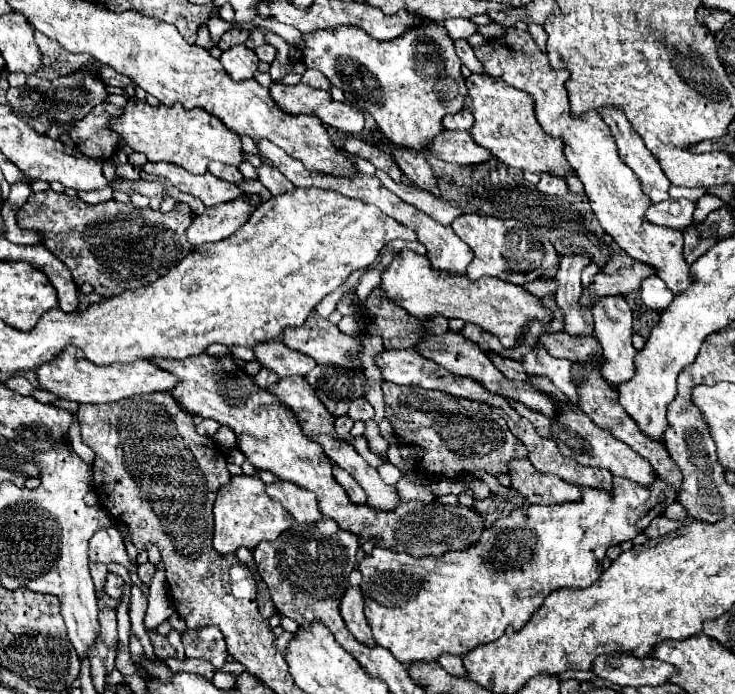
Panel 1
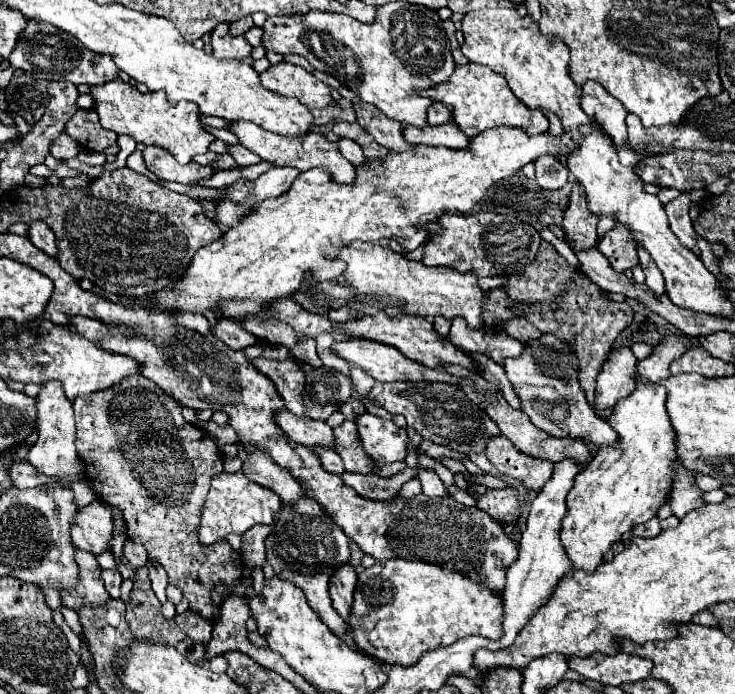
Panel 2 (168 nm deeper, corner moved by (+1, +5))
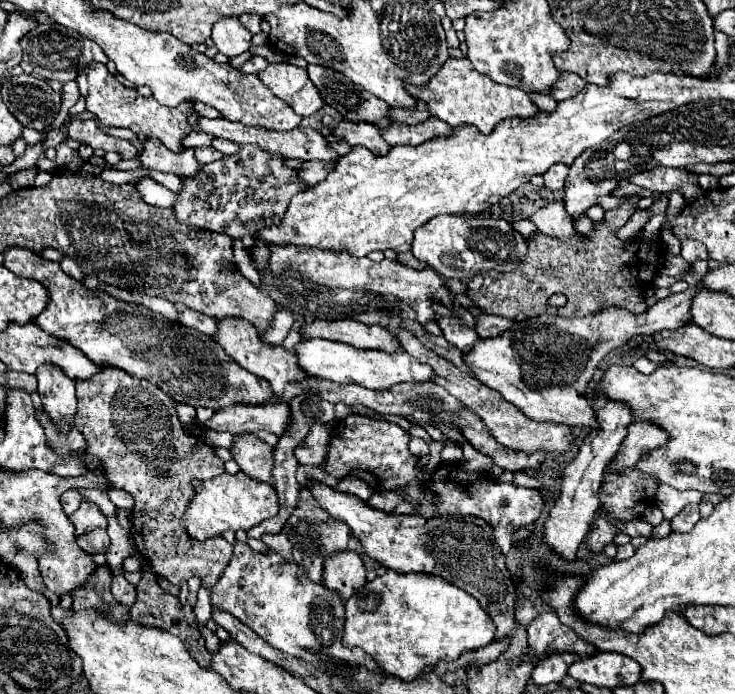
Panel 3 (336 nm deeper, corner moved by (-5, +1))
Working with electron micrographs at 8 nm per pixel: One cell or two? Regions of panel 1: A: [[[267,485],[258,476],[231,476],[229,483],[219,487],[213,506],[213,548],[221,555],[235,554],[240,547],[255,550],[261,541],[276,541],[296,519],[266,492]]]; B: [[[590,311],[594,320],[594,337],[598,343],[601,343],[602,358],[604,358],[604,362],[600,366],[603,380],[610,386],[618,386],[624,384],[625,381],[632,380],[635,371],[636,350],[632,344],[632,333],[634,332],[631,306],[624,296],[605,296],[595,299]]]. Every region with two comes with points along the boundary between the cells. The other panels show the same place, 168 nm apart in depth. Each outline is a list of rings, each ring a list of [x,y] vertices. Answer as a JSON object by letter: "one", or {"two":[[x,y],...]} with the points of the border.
{"A":"one","B":"one"}

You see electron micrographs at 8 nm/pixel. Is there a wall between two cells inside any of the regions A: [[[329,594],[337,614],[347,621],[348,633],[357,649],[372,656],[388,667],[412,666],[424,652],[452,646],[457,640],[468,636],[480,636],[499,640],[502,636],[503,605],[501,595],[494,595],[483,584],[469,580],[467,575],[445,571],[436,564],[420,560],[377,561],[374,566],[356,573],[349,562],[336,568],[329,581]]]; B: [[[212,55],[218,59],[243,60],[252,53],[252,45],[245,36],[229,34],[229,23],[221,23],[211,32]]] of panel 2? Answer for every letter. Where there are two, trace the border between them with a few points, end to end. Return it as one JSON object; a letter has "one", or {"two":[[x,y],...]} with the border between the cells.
{"A":{"two":[[358,574],[352,598],[347,621]]},"B":"one"}

